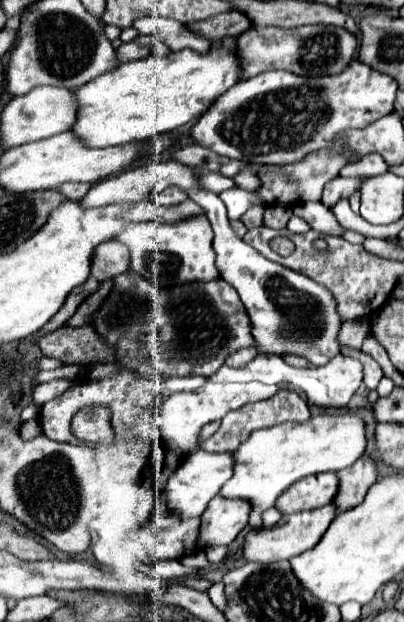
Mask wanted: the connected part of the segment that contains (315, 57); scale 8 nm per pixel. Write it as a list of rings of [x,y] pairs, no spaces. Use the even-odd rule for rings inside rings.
[[[314,24],[298,28],[274,28],[254,26],[236,38],[242,78],[252,78],[266,70],[288,70],[298,76],[334,76],[350,64],[358,52],[358,40],[354,34],[338,26]]]

